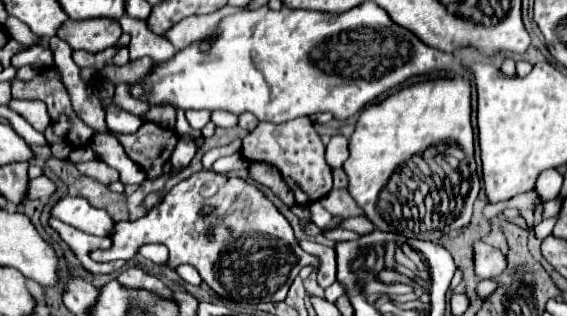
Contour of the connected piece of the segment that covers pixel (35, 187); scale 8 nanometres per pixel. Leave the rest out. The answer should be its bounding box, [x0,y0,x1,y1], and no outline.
[28,177,56,201]

